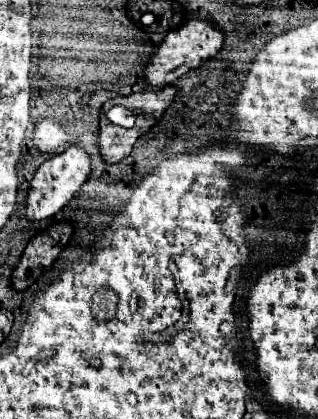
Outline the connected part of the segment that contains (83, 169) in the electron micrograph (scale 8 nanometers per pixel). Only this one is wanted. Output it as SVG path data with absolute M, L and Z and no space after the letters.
M70 146L64 154L56 154L52 160L46 160L34 174L34 180L30 182L30 190L26 196L26 220L40 222L56 212L60 212L66 202L74 196L74 192L88 180L90 176L90 158L82 148Z

